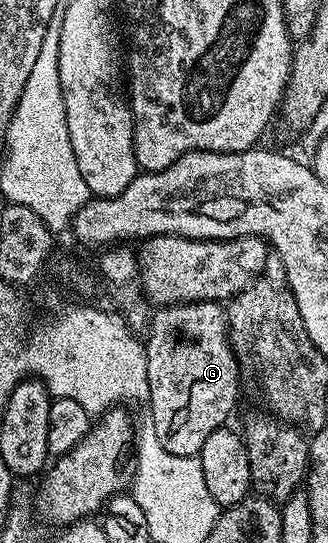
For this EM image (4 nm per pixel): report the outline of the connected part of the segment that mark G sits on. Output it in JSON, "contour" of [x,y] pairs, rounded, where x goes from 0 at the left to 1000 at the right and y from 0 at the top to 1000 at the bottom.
{"contour":[[[613,552],[582,560],[509,560],[485,565],[457,584],[457,610],[442,613],[439,632],[445,637],[445,665],[451,667],[451,703],[457,705],[457,733],[451,750],[470,768],[463,779],[476,792],[482,818],[512,829],[512,836],[540,840],[601,840],[622,821],[622,812],[634,808],[634,799],[646,799],[659,790],[680,786],[689,773],[713,759],[713,750],[726,744],[726,678],[732,665],[713,654],[713,643],[701,639],[701,615],[689,600],[689,576],[674,558],[649,552]]]}

